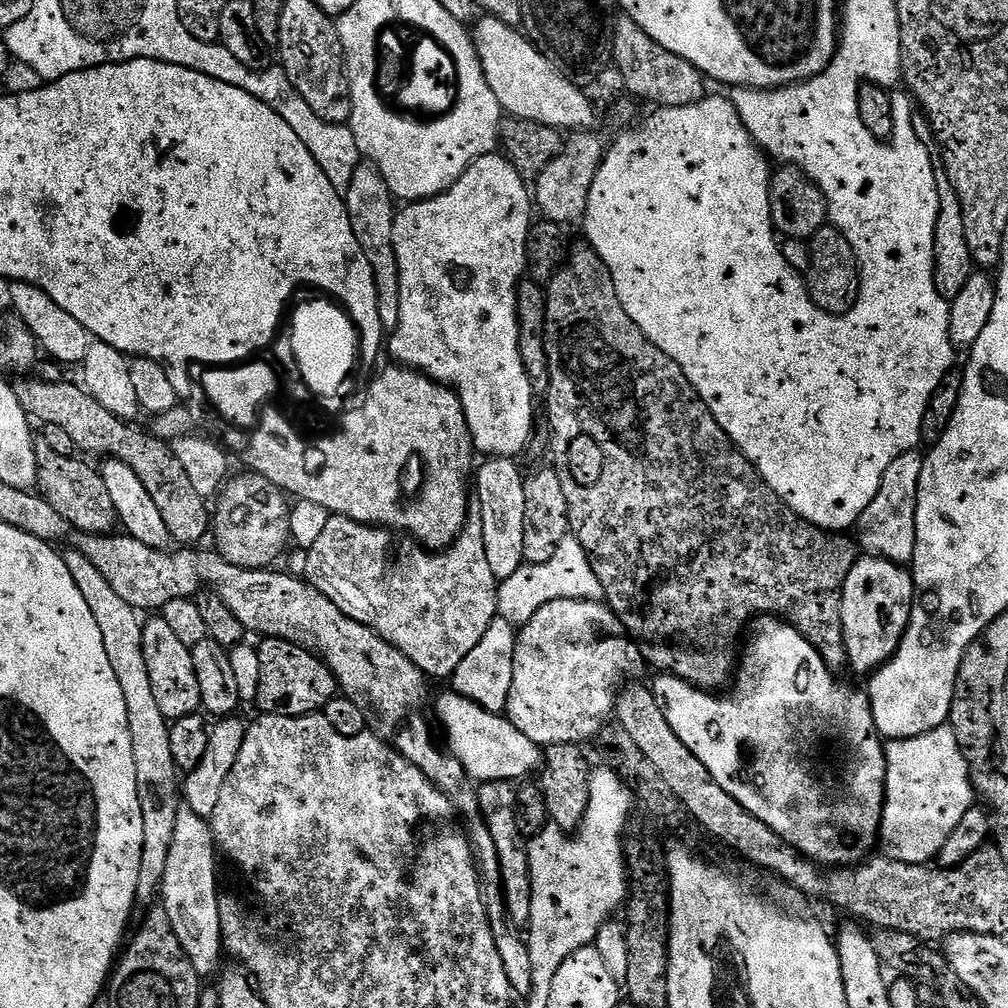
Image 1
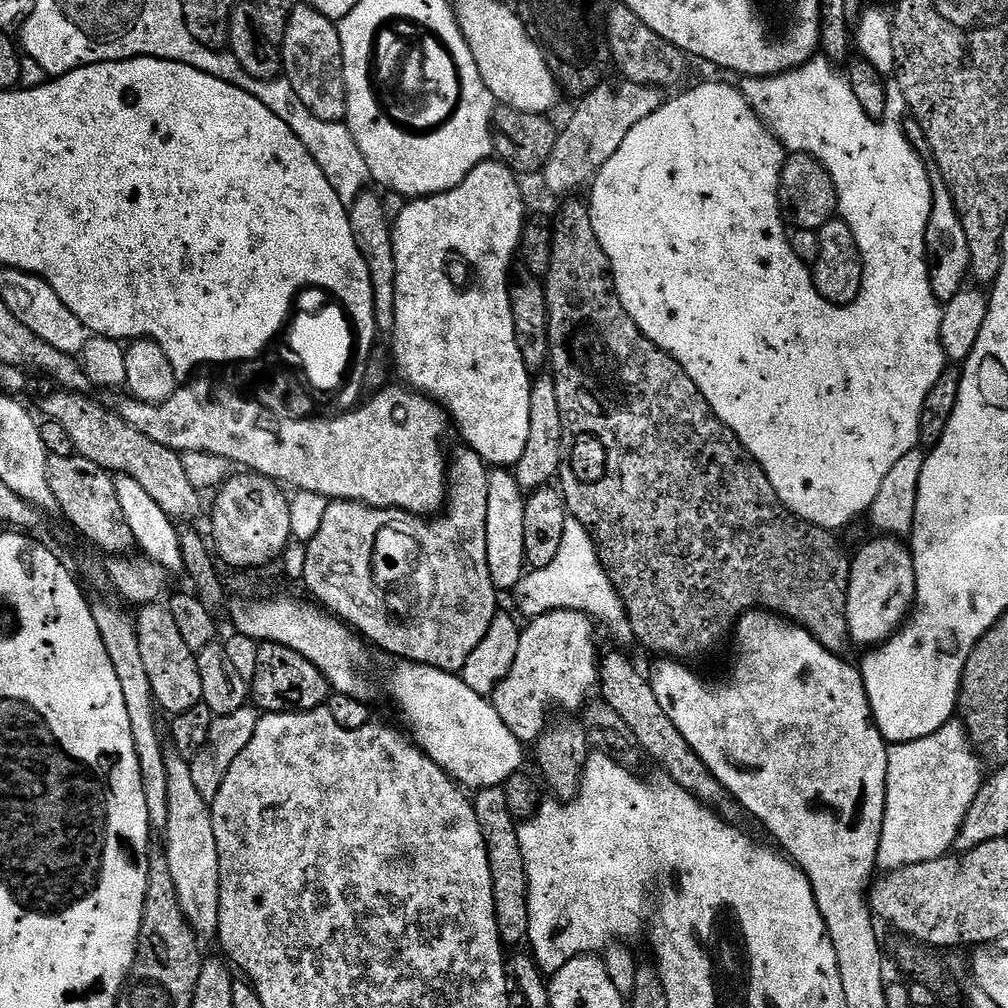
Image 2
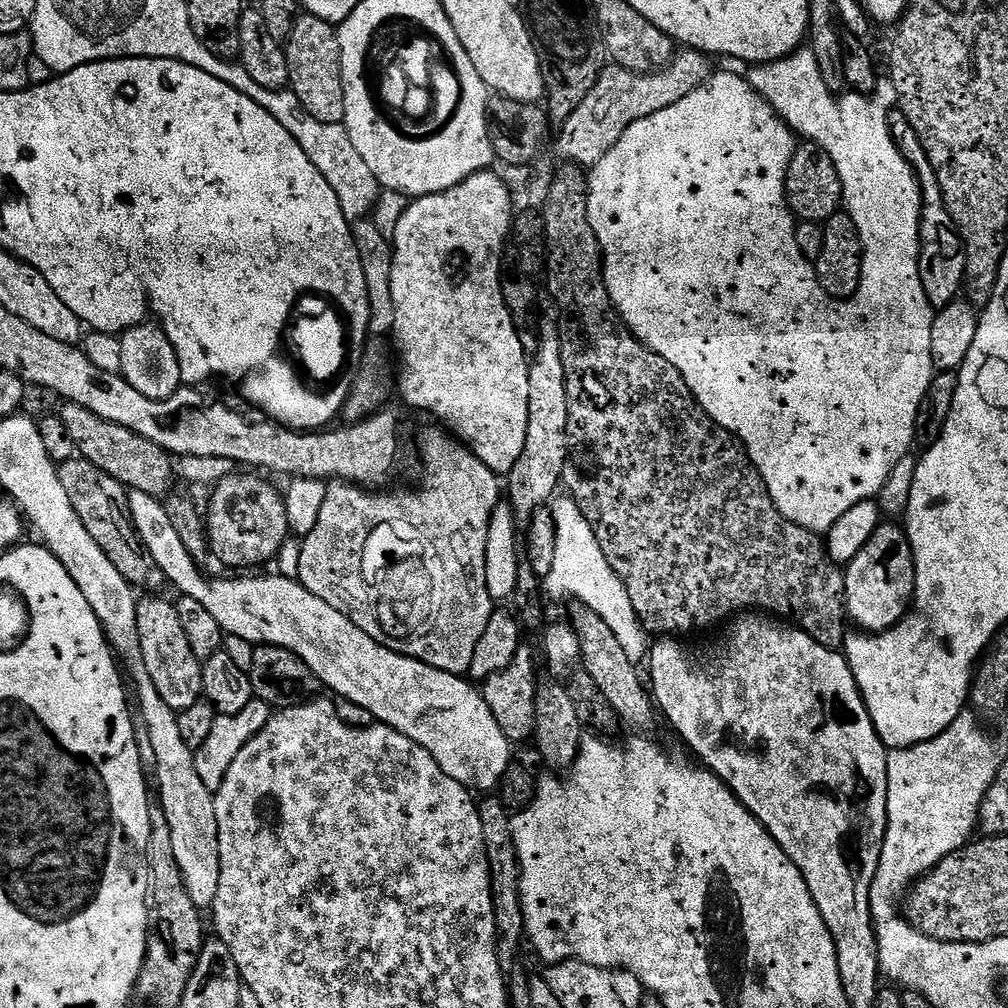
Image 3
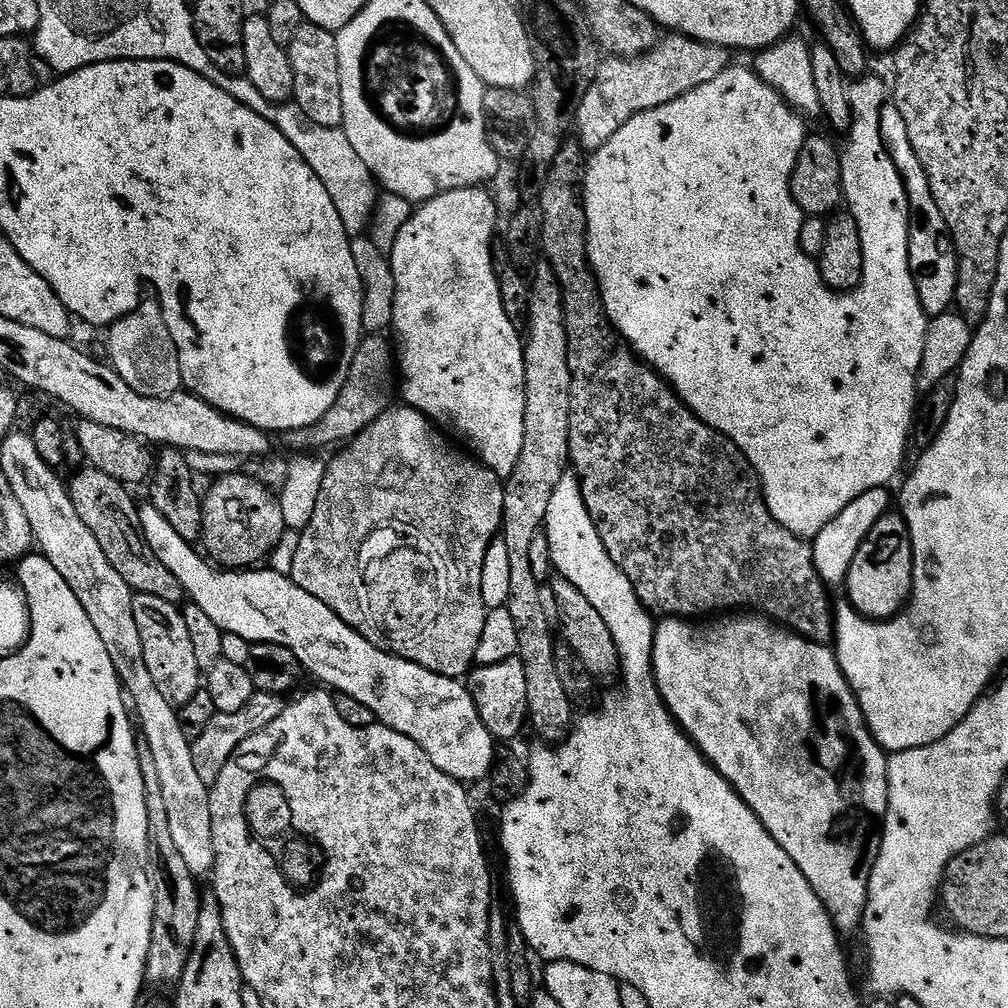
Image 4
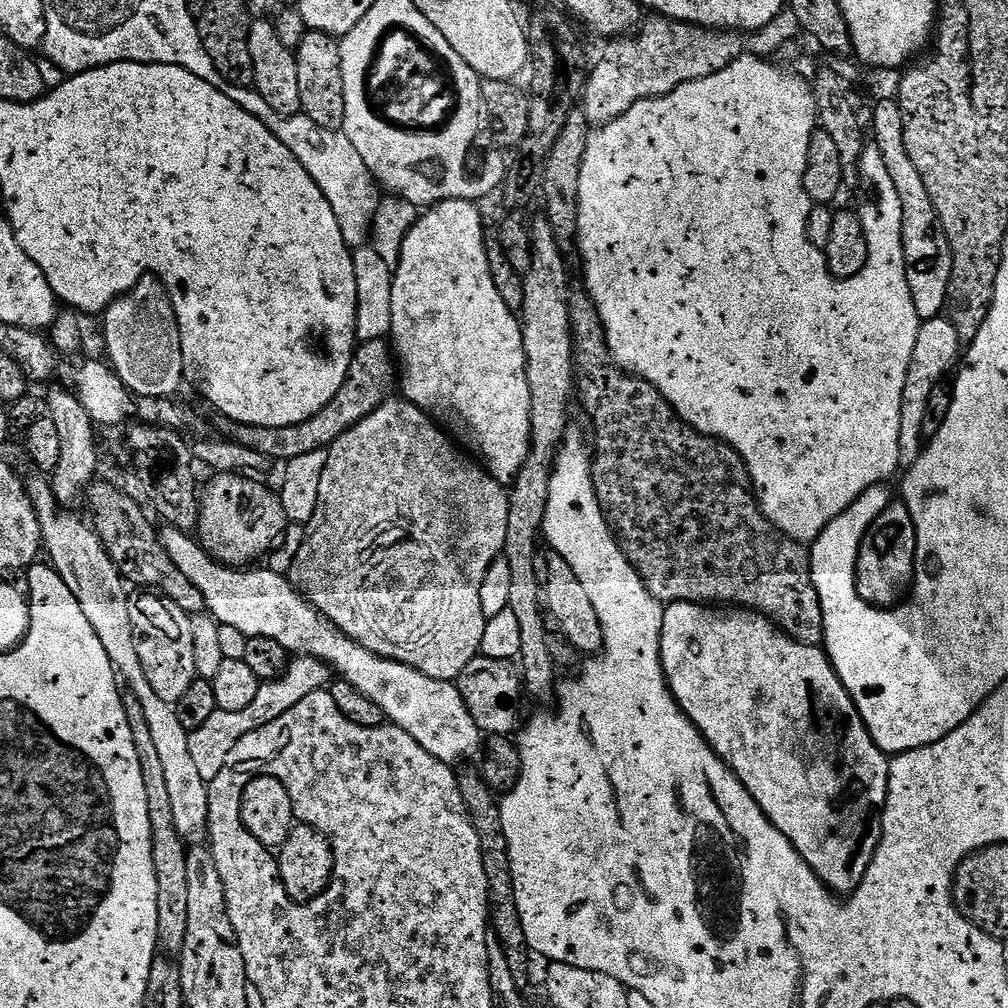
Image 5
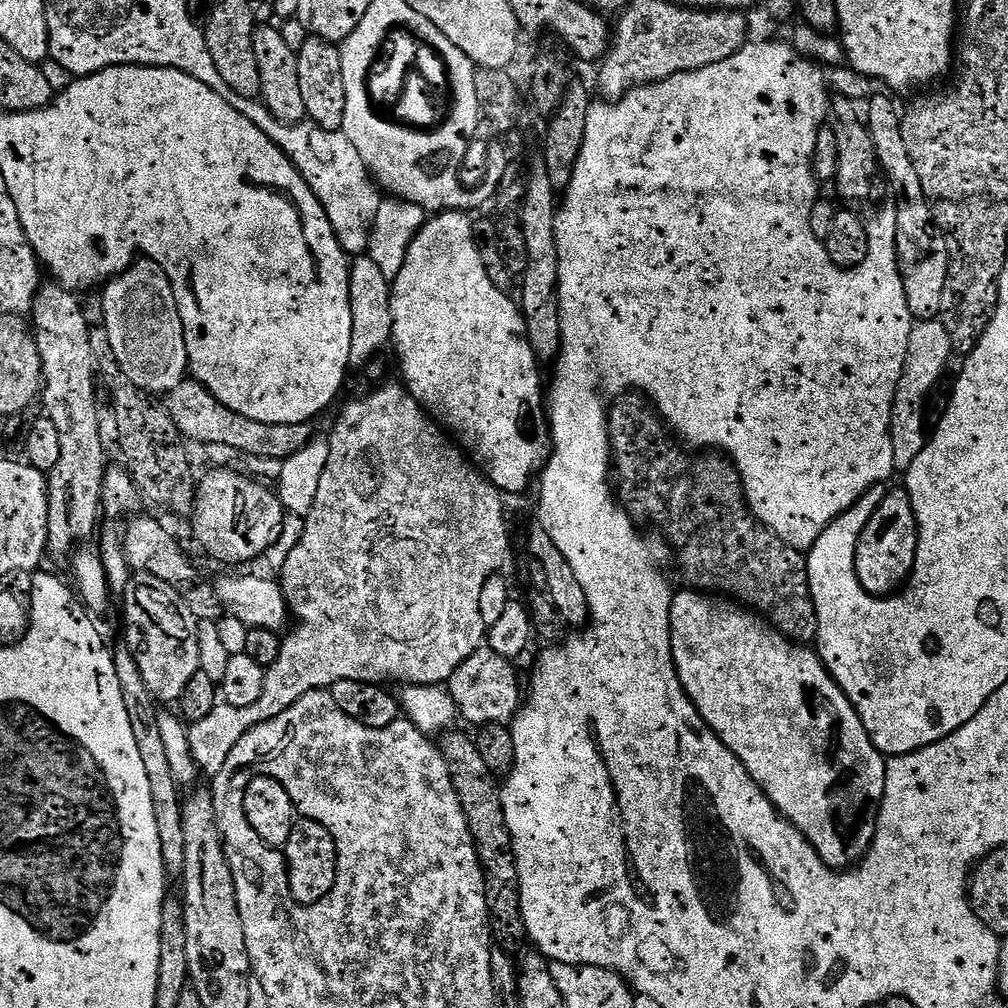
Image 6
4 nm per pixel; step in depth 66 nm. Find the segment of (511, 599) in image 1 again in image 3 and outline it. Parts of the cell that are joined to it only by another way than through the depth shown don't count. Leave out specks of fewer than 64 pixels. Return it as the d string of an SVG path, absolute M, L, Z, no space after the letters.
M567 494L561 495L551 505L551 509L558 534L558 546L554 553L554 570L550 570L550 574L543 577L543 587L545 584L556 596L572 596L568 598L575 598L590 610L594 610L594 614L598 614L602 622L606 622L606 626L614 630L614 638L618 638L622 650L626 650L626 658L634 662L643 661L650 652L649 633L640 625L638 614L634 614L630 594L626 594L626 586L606 562L602 546L598 546L598 538L586 522L582 510L578 510L572 497Z

